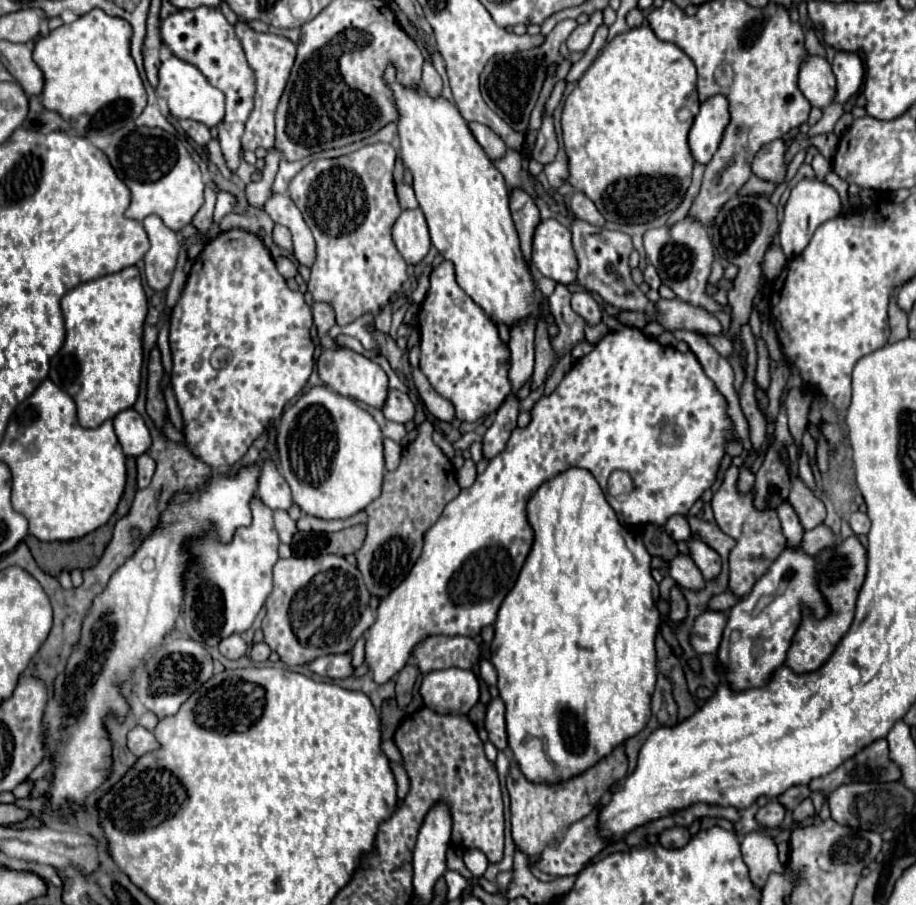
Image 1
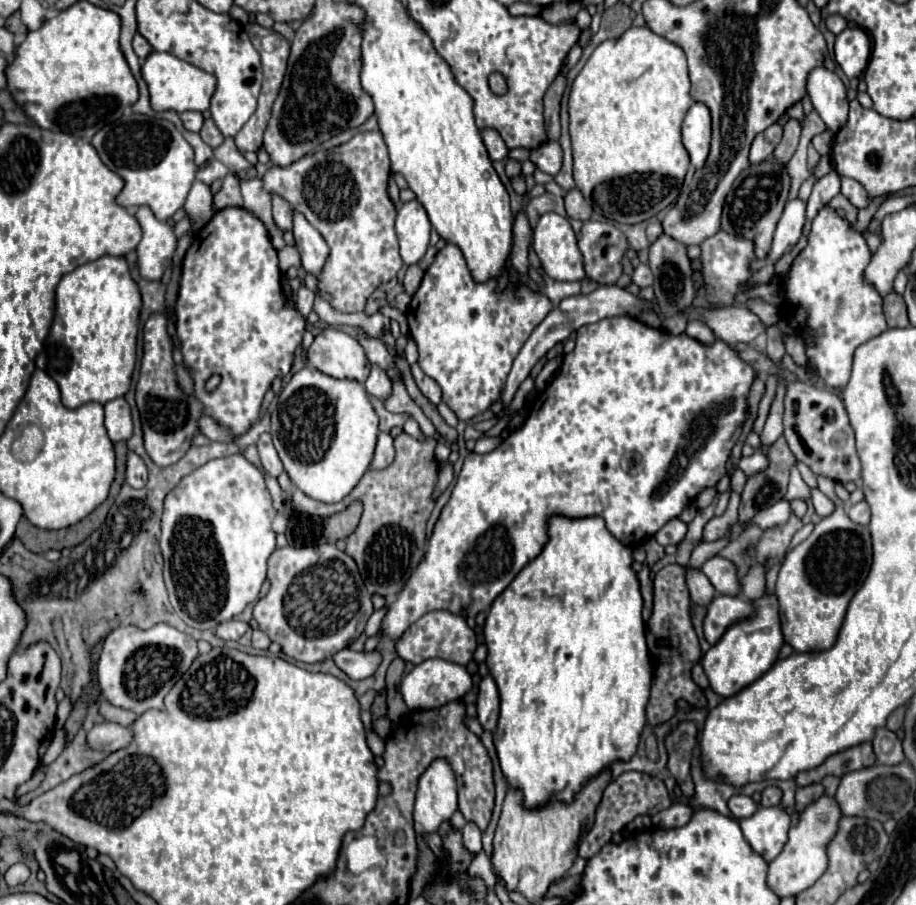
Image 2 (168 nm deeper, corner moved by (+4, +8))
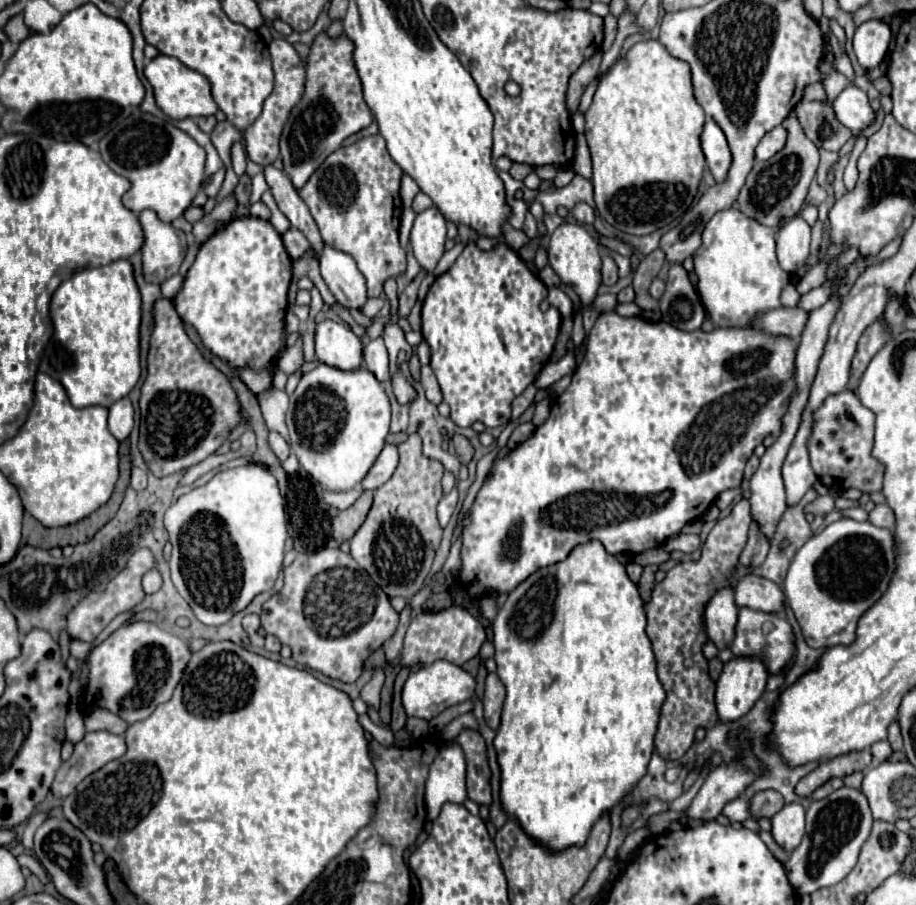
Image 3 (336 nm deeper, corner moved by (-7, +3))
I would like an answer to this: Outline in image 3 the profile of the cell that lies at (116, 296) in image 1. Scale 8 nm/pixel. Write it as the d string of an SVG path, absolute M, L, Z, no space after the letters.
M118 259L106 267L84 269L74 273L70 279L60 283L50 301L50 321L54 335L44 347L38 369L54 375L66 389L72 405L104 405L110 407L114 401L126 397L140 379L140 293L132 275L132 265L126 259Z

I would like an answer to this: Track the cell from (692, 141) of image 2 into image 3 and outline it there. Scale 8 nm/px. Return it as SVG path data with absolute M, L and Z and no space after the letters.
M712 117L706 119L704 133L702 133L702 151L706 155L706 163L716 179L716 183L724 183L728 169L732 165L732 153L726 143L726 137L722 129L712 121Z

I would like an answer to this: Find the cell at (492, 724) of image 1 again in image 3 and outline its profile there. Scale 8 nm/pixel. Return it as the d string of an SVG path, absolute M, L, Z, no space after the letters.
M488 673L486 677L486 691L484 691L484 719L486 725L490 729L498 729L500 725L500 715L502 715L502 705L504 705L504 697L506 697L506 689L500 683L496 673Z

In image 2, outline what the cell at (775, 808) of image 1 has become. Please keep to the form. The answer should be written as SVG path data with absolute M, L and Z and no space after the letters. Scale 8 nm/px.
M739 794L739 796L733 796L731 800L729 800L729 810L731 810L731 814L735 816L735 818L749 818L749 816L753 816L755 812L757 812L757 804L749 798L749 796L743 796L743 794Z

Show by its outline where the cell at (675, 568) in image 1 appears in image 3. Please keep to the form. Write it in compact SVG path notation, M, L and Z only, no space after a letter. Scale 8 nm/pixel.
M732 587L720 589L706 607L706 633L718 651L732 645L734 627L738 619L738 605L734 603Z

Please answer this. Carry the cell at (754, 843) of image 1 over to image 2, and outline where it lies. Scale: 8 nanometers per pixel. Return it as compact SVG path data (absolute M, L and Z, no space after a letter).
M759 808L751 818L739 820L745 840L765 860L773 862L785 846L789 816L783 808Z

